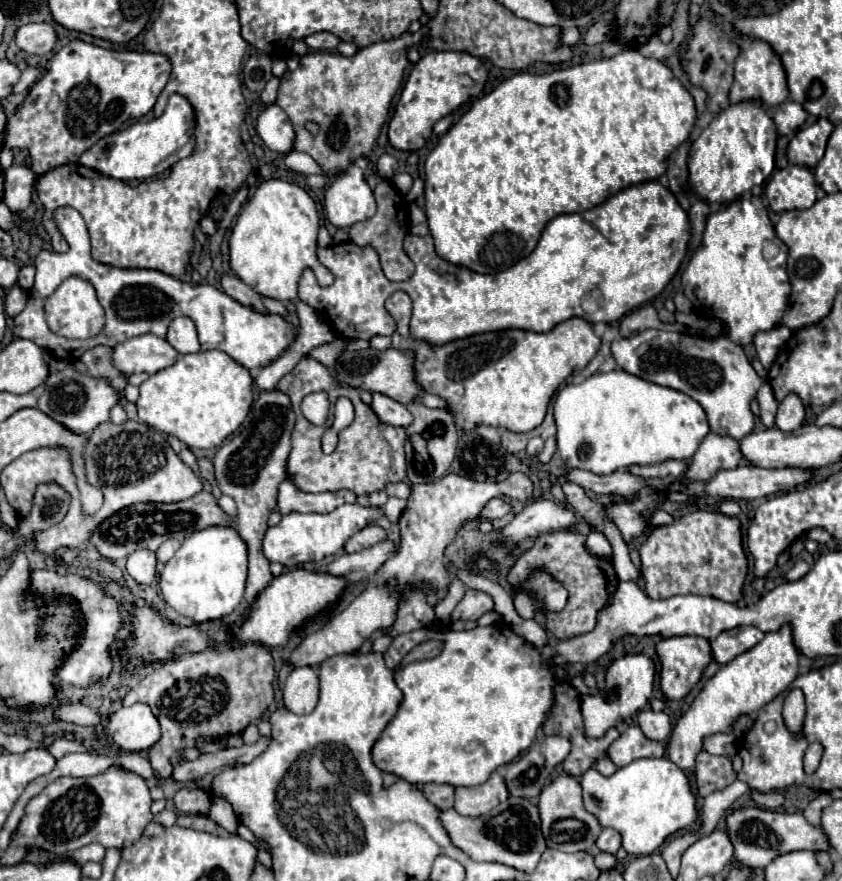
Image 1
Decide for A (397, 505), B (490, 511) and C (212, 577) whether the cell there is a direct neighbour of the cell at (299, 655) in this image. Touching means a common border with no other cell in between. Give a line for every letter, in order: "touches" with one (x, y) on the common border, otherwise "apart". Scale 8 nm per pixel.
A: touches (402, 512)
B: touches (487, 503)
C: apart

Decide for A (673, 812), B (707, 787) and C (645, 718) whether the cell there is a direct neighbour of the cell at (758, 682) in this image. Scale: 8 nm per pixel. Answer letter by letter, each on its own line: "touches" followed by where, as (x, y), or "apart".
A: touches (677, 766)
B: touches (695, 763)
C: touches (669, 736)

